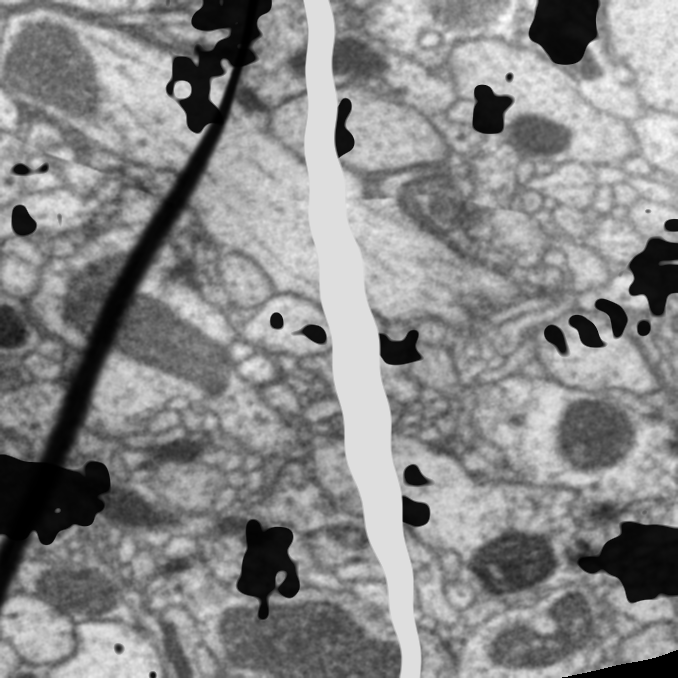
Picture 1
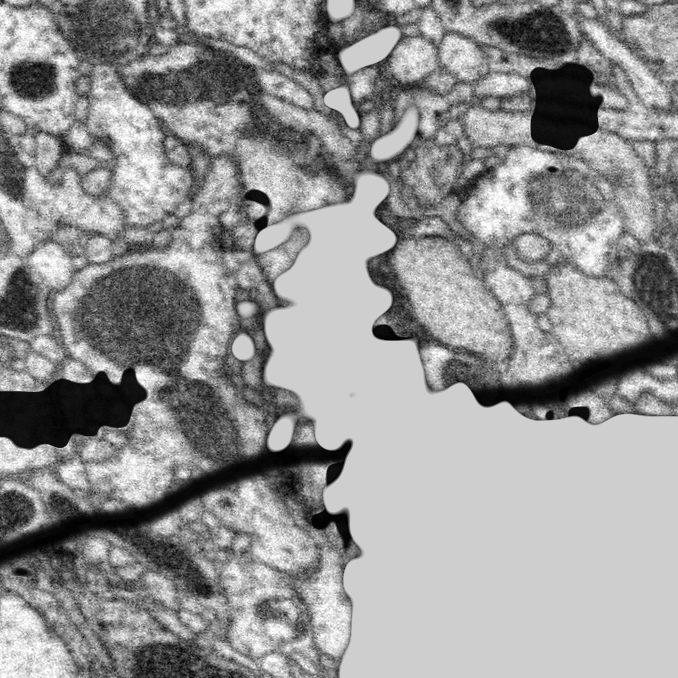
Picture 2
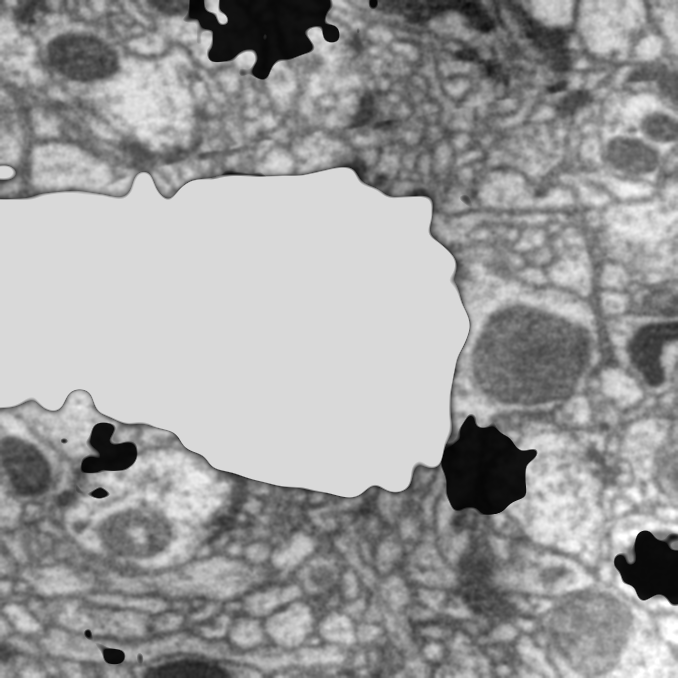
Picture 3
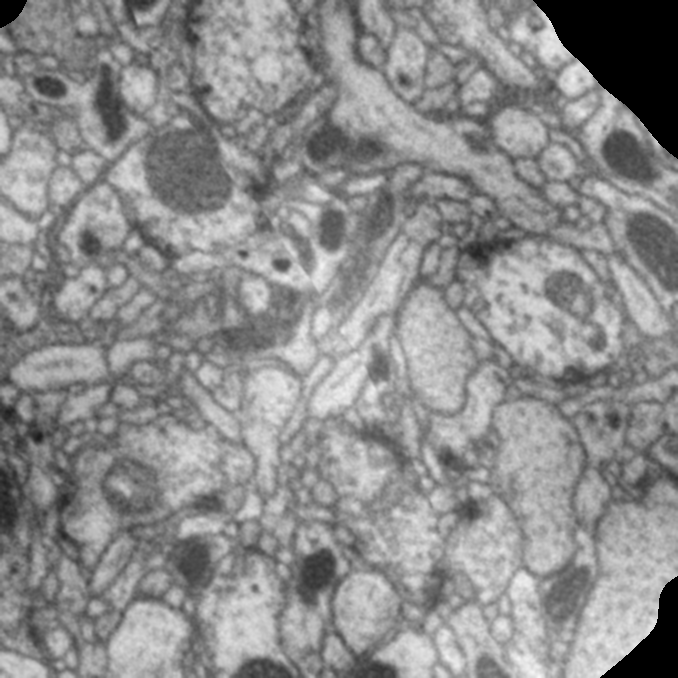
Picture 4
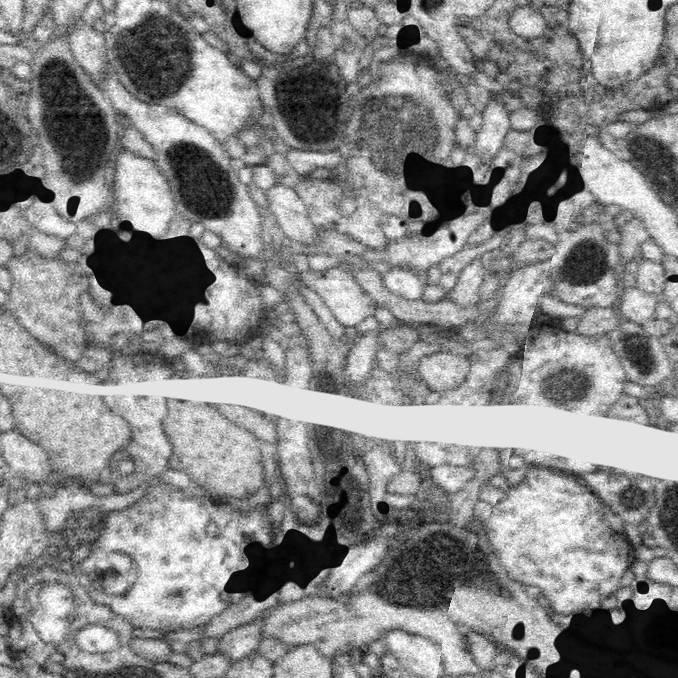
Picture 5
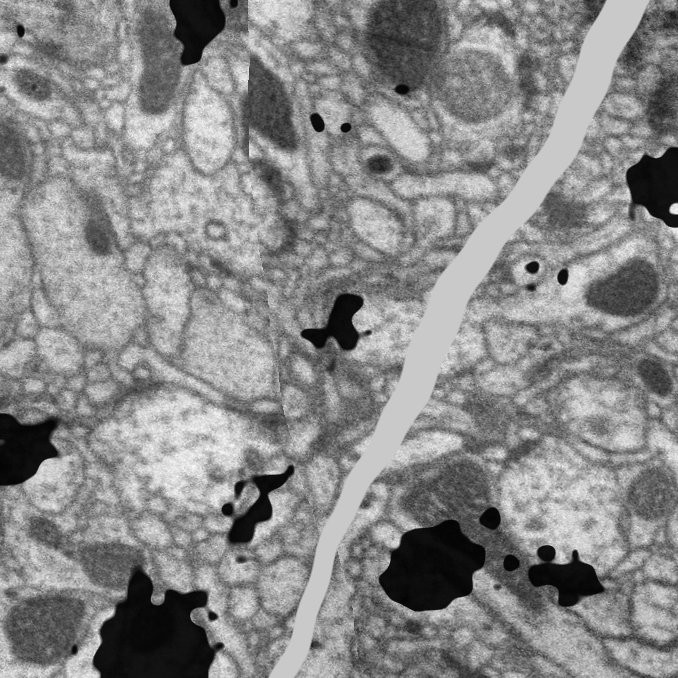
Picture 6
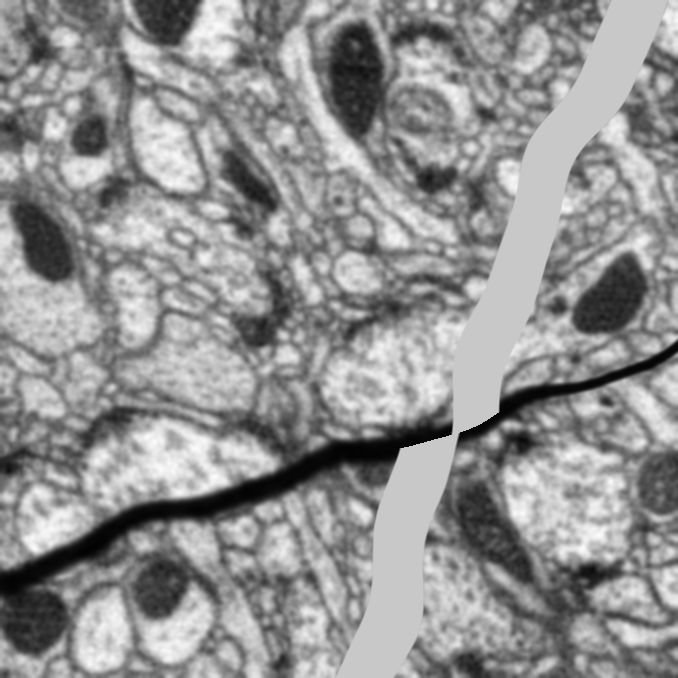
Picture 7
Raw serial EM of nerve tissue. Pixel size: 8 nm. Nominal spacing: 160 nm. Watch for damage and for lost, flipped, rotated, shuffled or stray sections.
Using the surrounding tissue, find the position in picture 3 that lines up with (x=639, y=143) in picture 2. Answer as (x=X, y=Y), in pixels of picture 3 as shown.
(x=54, y=591)

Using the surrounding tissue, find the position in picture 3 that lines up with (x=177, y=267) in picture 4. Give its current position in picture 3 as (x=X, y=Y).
(x=472, y=284)

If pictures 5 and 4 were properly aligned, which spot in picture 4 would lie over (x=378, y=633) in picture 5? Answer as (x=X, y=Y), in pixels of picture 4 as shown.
(x=422, y=122)

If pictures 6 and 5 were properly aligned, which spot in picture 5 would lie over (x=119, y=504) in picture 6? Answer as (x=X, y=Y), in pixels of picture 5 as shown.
(x=129, y=625)

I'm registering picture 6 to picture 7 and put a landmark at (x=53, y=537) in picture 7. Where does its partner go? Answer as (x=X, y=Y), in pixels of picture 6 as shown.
(x=59, y=486)

